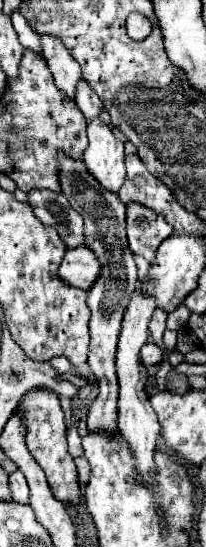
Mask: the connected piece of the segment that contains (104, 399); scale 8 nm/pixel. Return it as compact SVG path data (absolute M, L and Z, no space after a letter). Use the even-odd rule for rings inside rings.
M63 159L63 193L69 199L71 207L75 207L75 211L83 215L85 245L97 255L101 263L101 273L93 283L93 287L87 291L87 307L91 309L91 321L89 321L91 343L89 343L87 363L91 365L91 371L97 377L99 385L99 397L89 409L87 429L91 433L105 433L107 437L113 437L117 433L117 395L119 395L119 383L115 373L117 339L123 313L137 283L137 265L133 261L133 253L129 249L125 235L125 205L121 203L117 193L111 193L99 185L99 181L85 169L83 163L71 163L71 159Z

